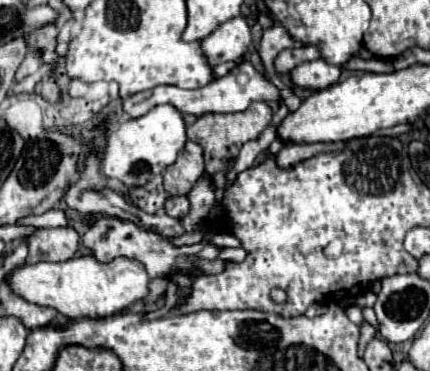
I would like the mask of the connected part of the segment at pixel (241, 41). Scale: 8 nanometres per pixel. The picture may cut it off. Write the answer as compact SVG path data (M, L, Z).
M236 16L222 26L218 26L208 38L200 40L202 52L210 66L240 60L252 44L250 28L244 16Z

